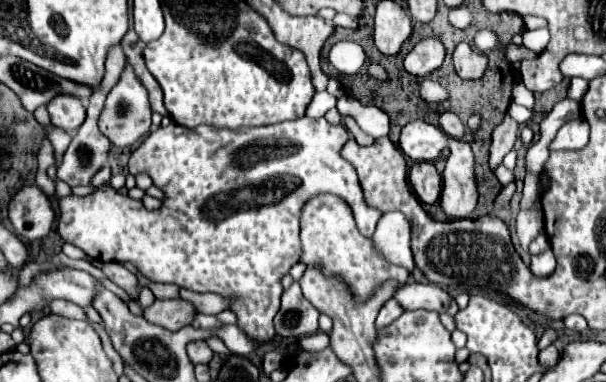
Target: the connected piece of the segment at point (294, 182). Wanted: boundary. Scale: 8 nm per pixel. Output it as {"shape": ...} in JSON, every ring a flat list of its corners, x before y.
{"shape":[[301,117,301,119,295,119,295,121,283,121,283,123,275,123,275,125,263,125,263,127,239,127,239,129,215,129,215,133,211,133,211,137,203,137,199,135,195,129,189,129,189,127,181,127,177,123,169,123,167,127,159,127,157,131,153,131,133,153,131,153,131,173,147,173,153,183,157,183,157,187,165,193,165,201,163,201,163,207,159,211,151,211,151,229,157,229,157,231,143,231,143,233,137,233,137,239,111,239,109,233,113,235,115,233,115,227,121,227,121,215,125,211,125,221,127,221,127,211,129,211,129,221,127,221,127,227,135,229,137,231,137,223,141,221,141,213,149,211,145,209,145,205,141,201,135,201,131,199,129,195,121,195,119,191,115,191,111,185,101,185,95,189,95,193,87,195,87,197,63,197,59,199,59,223,57,223,57,231,59,235,63,237,63,241,83,249,87,253,87,257,95,257,99,261,115,261,115,263,133,263,137,267,137,271,147,277,149,281,157,281,157,283,175,283,175,285,181,285,181,287,187,287,191,291,199,291,199,293,205,293,205,291,213,291,213,293,221,293,225,297,237,297,237,303,231,307,235,313,237,313,237,319,239,319,239,327,245,329,251,337,257,337,257,341,269,341,275,337,275,327,273,327,273,317,275,313,279,311,279,297,283,293,283,287,279,283,279,279,299,261,301,257,301,245,299,245,299,219,301,219,301,211,305,207,305,203,321,193,331,193,331,195,337,195,341,199,347,201,347,205,351,207,353,211,353,217,355,217,355,223,357,223,357,229,361,231,363,237,371,237,375,233,375,225,381,217,381,211,367,205,365,203,365,197,363,197,363,189,359,185,359,179,357,179,357,173,353,169,353,165,349,161,345,161,341,157,341,147,345,145,345,141,349,139,349,133,345,131,343,125,329,125,327,119,309,119,309,117]]}

